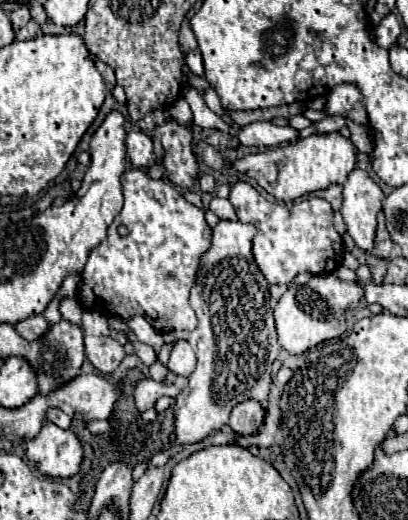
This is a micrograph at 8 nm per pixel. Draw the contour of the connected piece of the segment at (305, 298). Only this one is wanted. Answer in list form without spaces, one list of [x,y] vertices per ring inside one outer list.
[[[316,275],[304,285],[290,285],[274,307],[278,343],[294,353],[306,353],[310,347],[336,339],[346,331],[346,315],[360,303],[362,289],[356,283],[338,281],[334,275]]]

